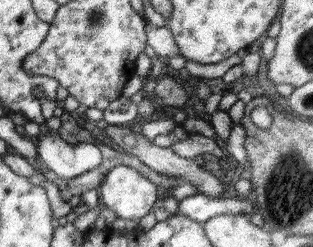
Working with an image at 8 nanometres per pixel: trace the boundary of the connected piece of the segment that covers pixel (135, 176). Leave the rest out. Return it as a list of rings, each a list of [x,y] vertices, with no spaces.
[[[118,165],[111,169],[99,185],[97,193],[103,206],[114,211],[118,218],[129,220],[138,220],[148,215],[162,196],[156,184],[144,177],[137,169],[127,165]]]

